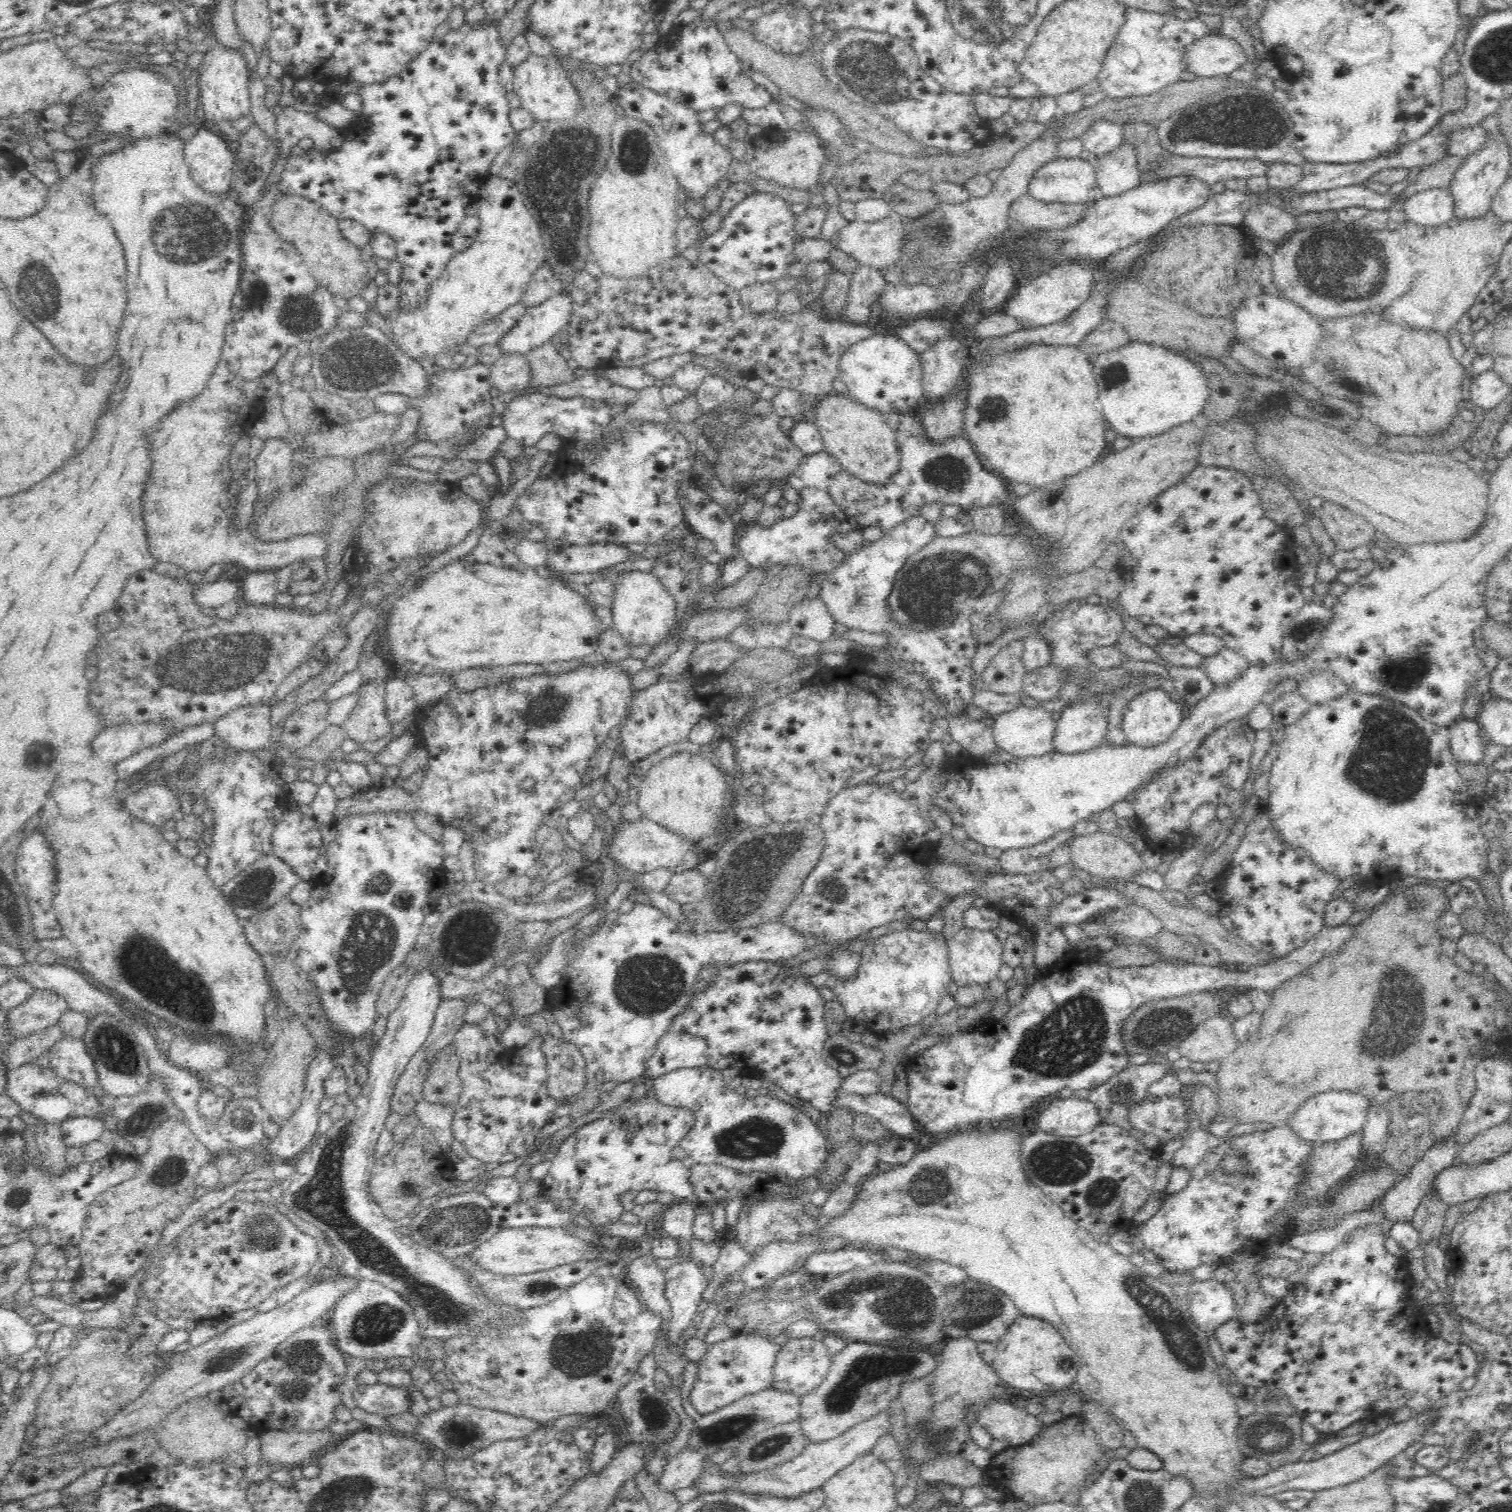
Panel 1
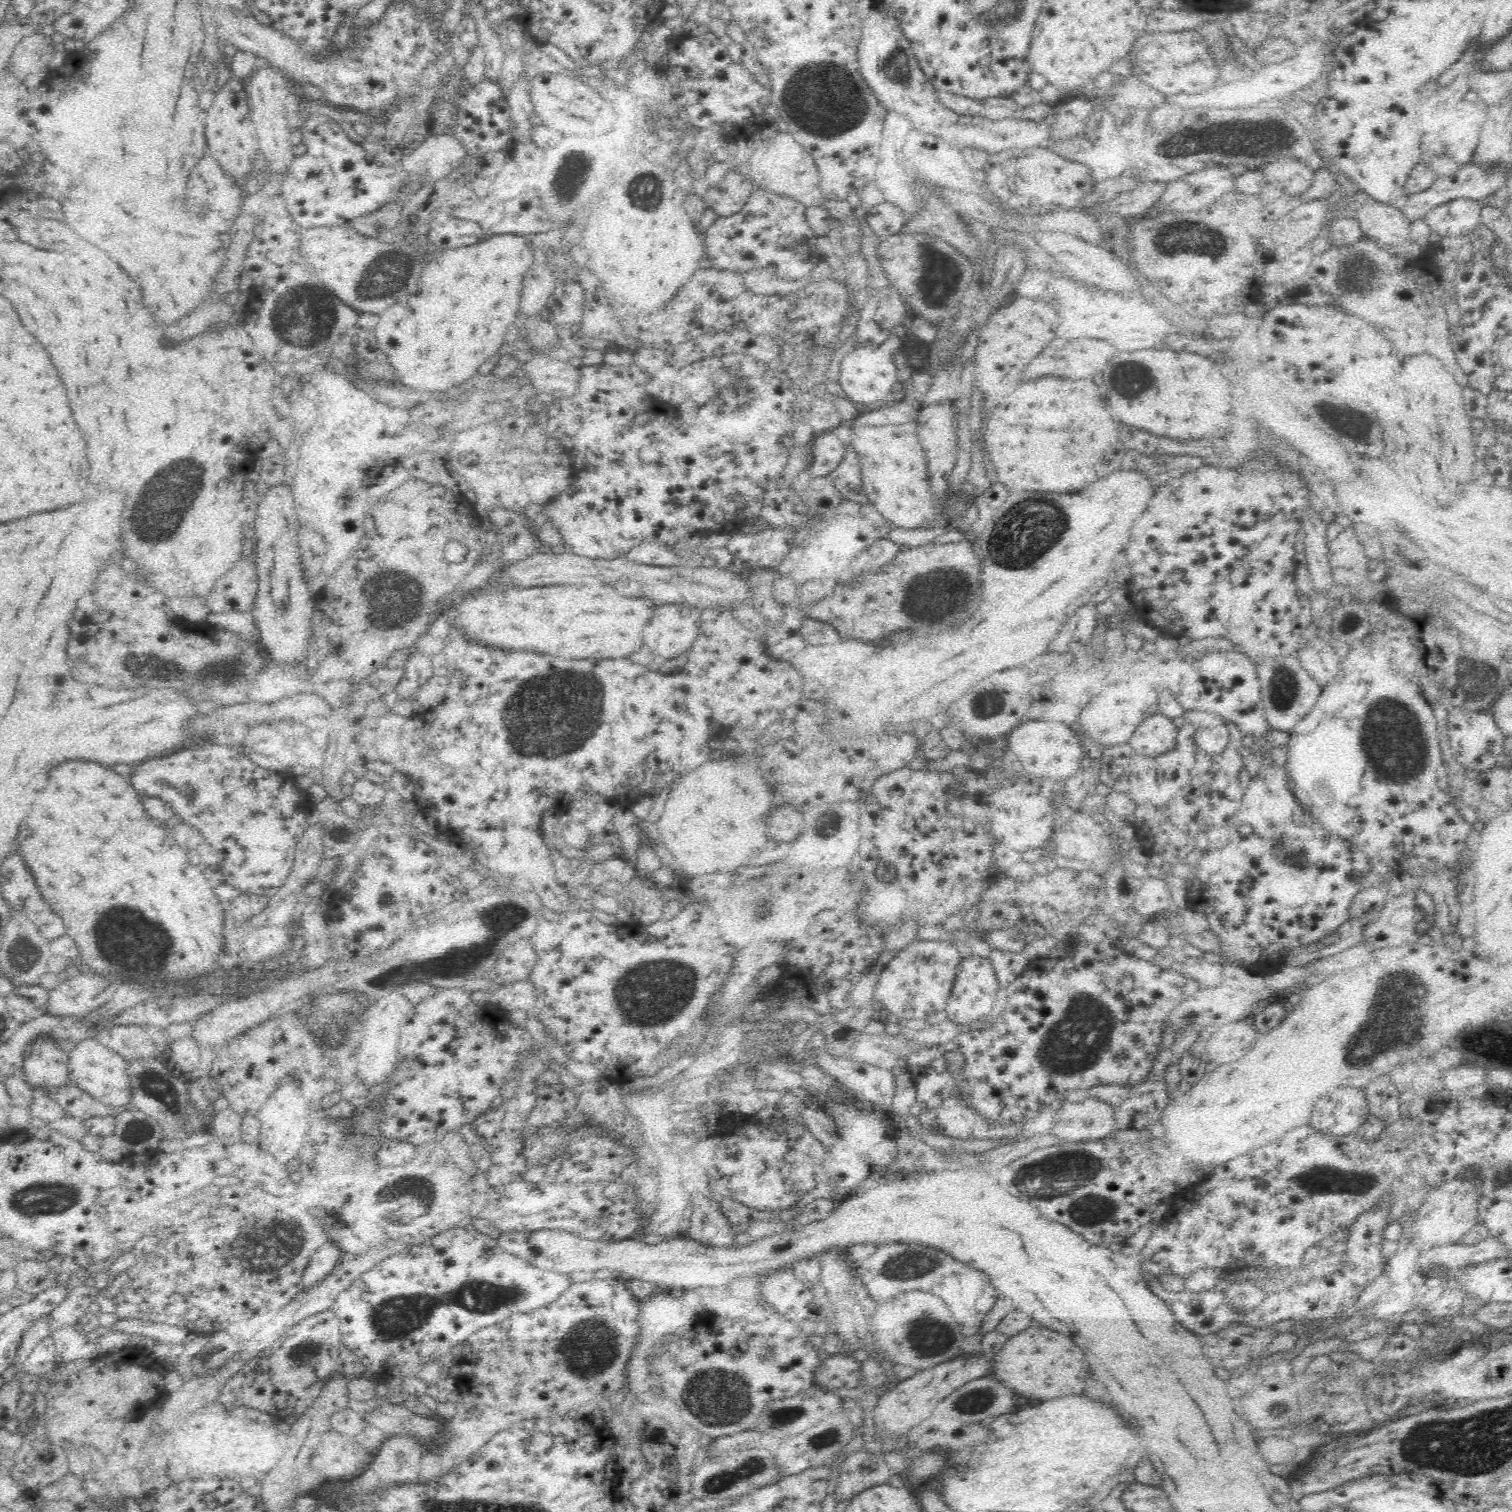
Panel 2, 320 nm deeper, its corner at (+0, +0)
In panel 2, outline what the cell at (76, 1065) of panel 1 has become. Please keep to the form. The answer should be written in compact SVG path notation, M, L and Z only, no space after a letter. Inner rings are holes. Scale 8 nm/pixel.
M76 1038L74 1048L67 1060L68 1078L74 1079L76 1086L89 1093L92 1098L103 1102L108 1108L125 1108L132 1105L132 1088L128 1082L127 1058L104 1046L98 1039Z

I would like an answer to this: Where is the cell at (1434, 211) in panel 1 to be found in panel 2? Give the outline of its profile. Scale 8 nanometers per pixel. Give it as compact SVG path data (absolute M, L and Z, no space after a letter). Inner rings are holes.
M1456 199L1437 205L1425 221L1441 237L1462 237L1479 224L1485 201Z

